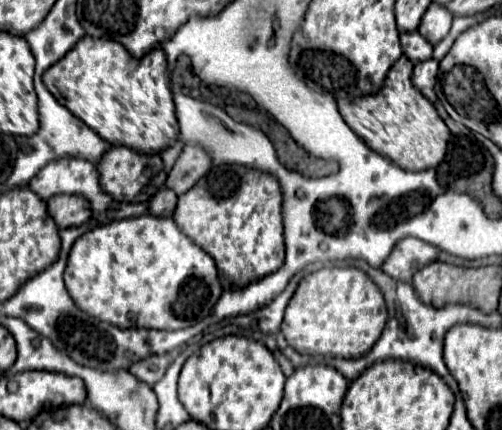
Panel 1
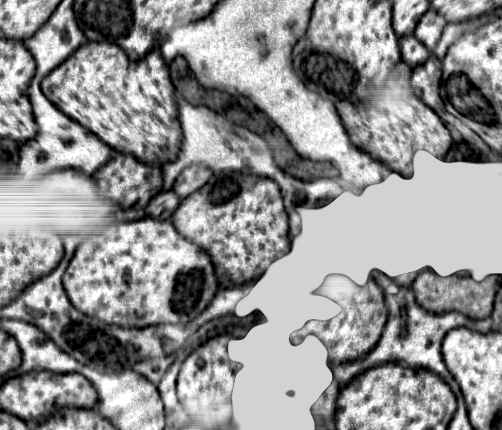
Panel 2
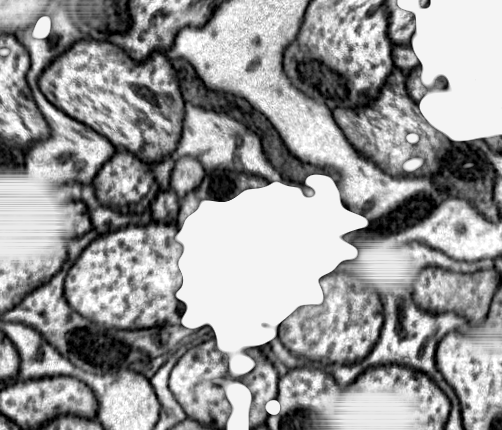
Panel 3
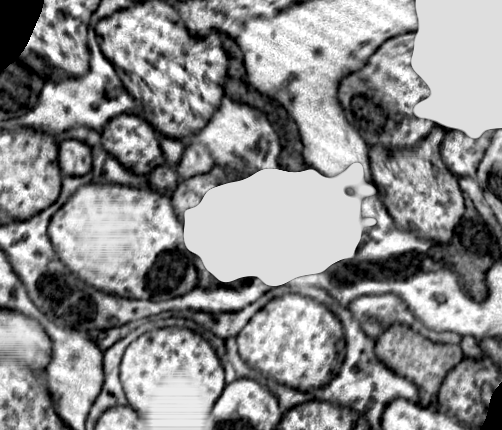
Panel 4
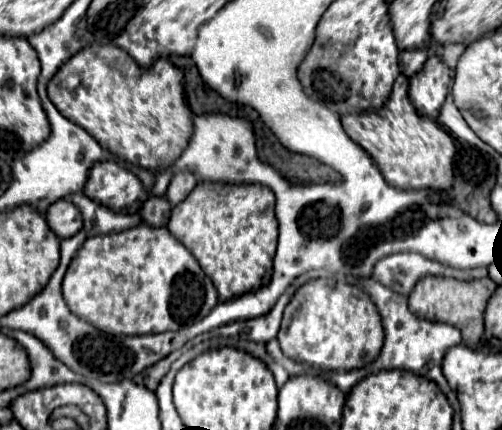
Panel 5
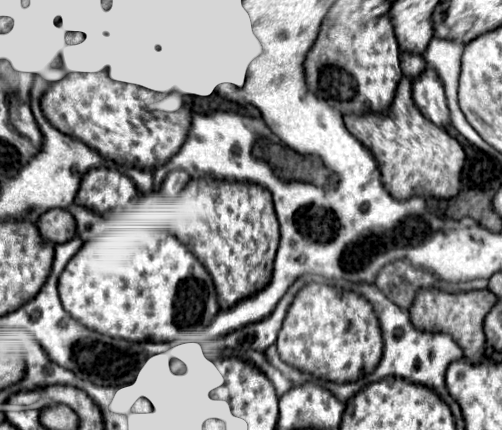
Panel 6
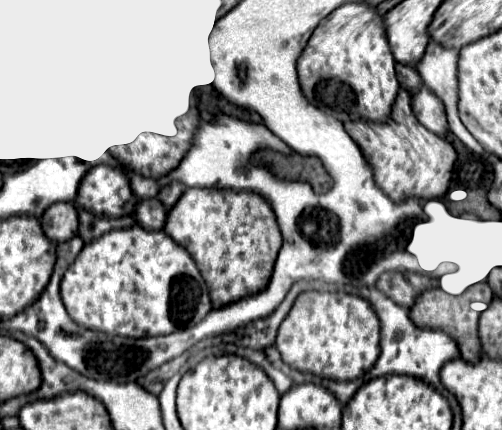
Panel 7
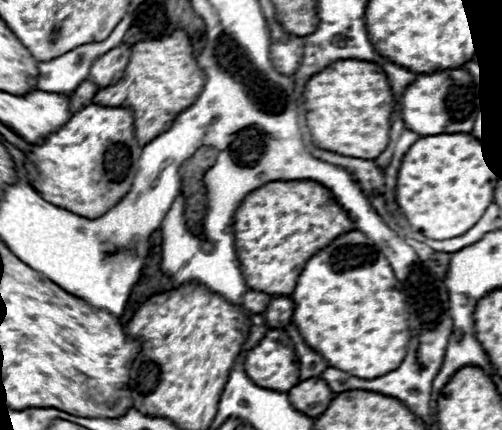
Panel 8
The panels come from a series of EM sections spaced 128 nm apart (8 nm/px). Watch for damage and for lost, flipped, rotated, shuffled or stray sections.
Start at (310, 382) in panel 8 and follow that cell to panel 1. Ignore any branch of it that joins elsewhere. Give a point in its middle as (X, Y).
(67, 211)

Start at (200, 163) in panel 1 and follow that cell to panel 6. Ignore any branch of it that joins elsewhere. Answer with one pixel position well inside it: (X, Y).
(177, 180)

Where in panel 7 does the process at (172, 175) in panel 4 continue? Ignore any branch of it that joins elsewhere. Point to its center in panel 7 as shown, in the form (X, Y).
(150, 214)

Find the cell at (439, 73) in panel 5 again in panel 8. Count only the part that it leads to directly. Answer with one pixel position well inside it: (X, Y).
(107, 69)

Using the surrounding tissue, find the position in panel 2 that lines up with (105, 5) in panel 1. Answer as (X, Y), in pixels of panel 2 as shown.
(102, 8)

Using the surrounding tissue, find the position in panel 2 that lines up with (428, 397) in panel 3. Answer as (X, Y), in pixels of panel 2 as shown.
(433, 396)

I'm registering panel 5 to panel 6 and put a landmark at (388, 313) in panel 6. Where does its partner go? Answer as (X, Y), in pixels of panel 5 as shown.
(389, 308)

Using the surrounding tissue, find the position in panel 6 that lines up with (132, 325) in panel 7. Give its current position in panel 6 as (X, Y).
(132, 330)

